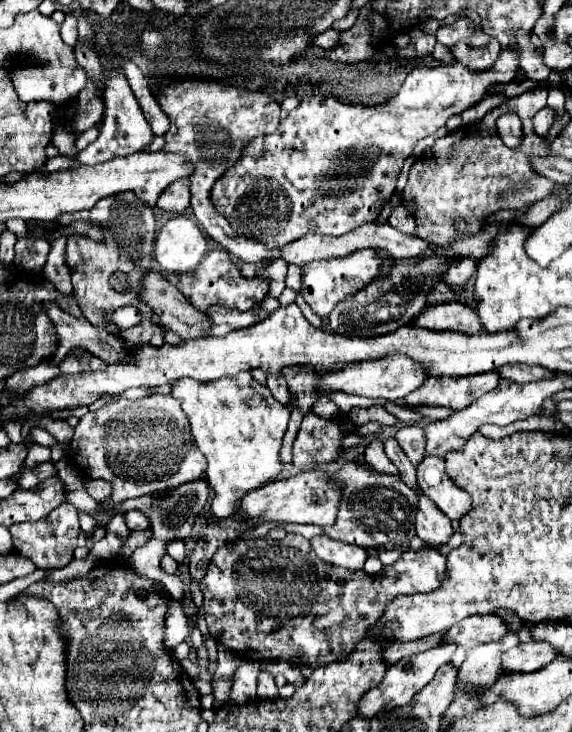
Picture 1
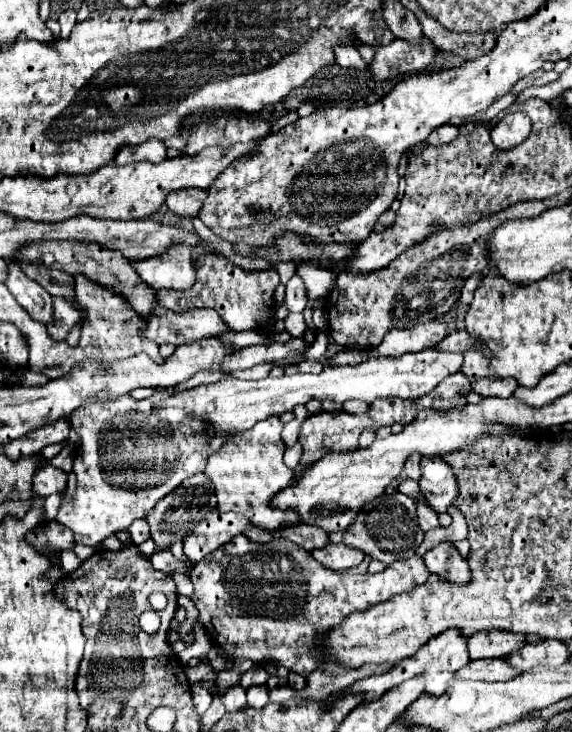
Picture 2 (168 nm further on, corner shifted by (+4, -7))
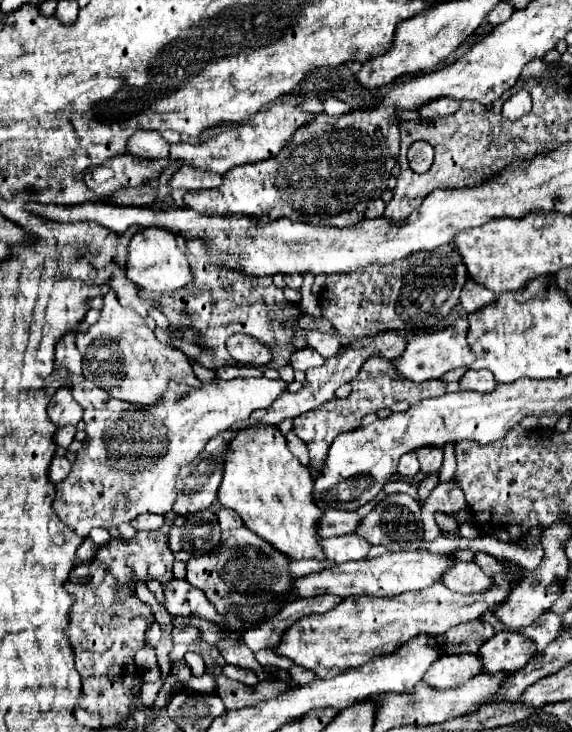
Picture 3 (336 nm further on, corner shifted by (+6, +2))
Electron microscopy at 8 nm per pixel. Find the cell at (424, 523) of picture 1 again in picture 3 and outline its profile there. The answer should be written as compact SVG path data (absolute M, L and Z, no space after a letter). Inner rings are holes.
M454 560L454 566L444 574L442 582L452 592L462 592L462 594L484 592L492 586L492 578L484 576L478 564L462 560Z

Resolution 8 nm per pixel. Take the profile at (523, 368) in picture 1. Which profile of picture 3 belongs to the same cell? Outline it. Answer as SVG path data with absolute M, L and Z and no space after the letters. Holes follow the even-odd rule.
M468 370L460 380L460 390L474 390L474 392L492 392L496 388L496 380L488 370Z

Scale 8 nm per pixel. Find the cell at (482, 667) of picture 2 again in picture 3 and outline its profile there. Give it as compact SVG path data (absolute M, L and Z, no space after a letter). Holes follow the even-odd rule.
M442 656L428 668L428 672L424 674L424 682L432 688L442 690L454 688L476 674L480 674L480 660L476 660L474 656Z

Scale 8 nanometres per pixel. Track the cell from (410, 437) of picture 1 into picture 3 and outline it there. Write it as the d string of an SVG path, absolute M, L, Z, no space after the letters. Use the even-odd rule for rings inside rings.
M408 452L400 458L400 464L398 464L398 474L404 476L404 478L412 478L420 472L420 466L418 466L418 460L416 460L416 454L414 452Z

